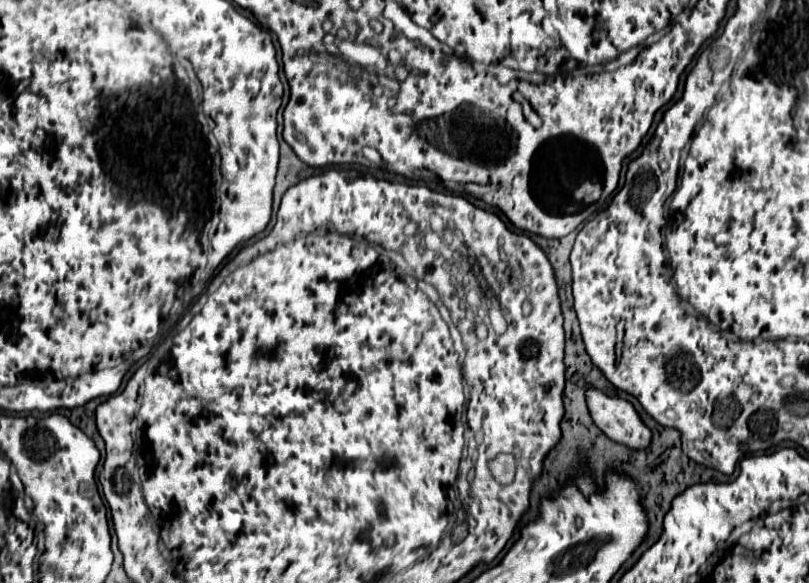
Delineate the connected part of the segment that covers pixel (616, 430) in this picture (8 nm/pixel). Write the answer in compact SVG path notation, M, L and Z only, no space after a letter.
M589 390L587 404L593 422L609 440L631 450L643 450L651 444L651 430L641 422L629 400L621 400L617 396L611 398L599 390Z

